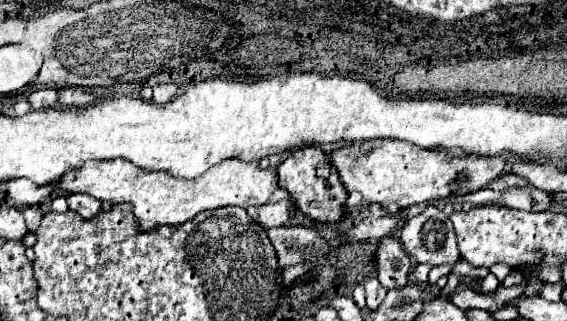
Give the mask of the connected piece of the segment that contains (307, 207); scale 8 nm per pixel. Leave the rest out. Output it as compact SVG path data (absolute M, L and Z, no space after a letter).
M308 146L308 148L302 148L302 150L296 150L292 152L278 168L278 176L280 176L280 186L286 188L292 196L292 200L296 202L298 210L304 212L306 216L310 216L312 220L318 220L318 222L330 222L330 224L336 224L342 220L344 216L344 202L348 198L348 192L346 188L342 186L340 182L340 176L338 172L332 168L330 176L324 180L324 178L318 178L316 174L316 166L318 162L326 160L324 152L316 146Z

